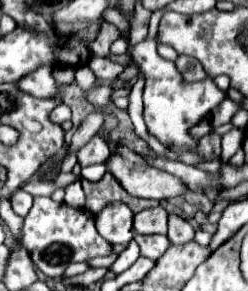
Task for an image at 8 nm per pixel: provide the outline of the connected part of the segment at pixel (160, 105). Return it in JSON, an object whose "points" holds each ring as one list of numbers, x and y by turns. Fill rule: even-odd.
{"points":[[157,38,151,39,150,42,138,42,134,46,130,46,130,50,126,54,110,54,108,57,113,62,130,66,136,64,142,74,144,74,144,122,148,128,148,134,154,136,162,146,170,148,172,152,176,152,178,162,188,164,188,166,198,166,202,162,206,162,200,154,196,154,198,148,198,138,194,138,190,134,190,130,200,124,224,98,226,94,214,84,212,78,200,80,196,84,186,84,186,80,182,80,182,74,178,72,174,62,164,60,157,52]]}

